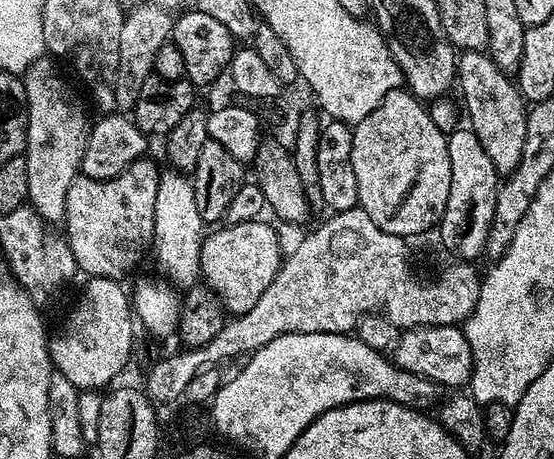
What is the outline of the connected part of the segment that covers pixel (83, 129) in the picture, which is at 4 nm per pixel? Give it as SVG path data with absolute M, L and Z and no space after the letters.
M45 57L34 61L27 71L23 72L24 88L28 98L28 145L26 158L28 160L28 203L35 207L41 219L49 225L60 225L64 222L66 209L66 193L70 185L81 174L82 157L86 153L86 141L90 130L90 118L84 112L76 91L60 76L57 64L51 58Z

